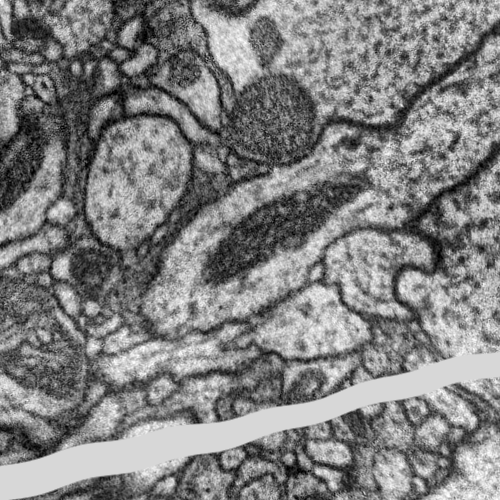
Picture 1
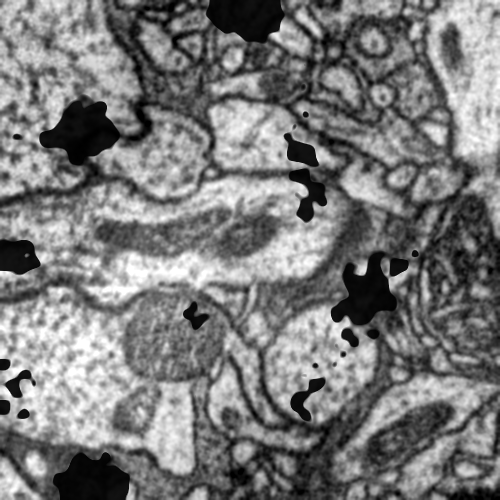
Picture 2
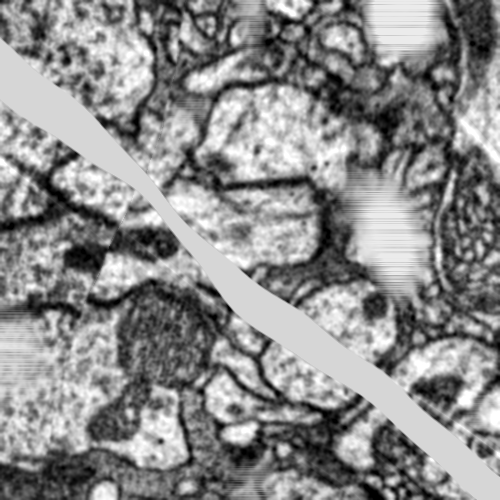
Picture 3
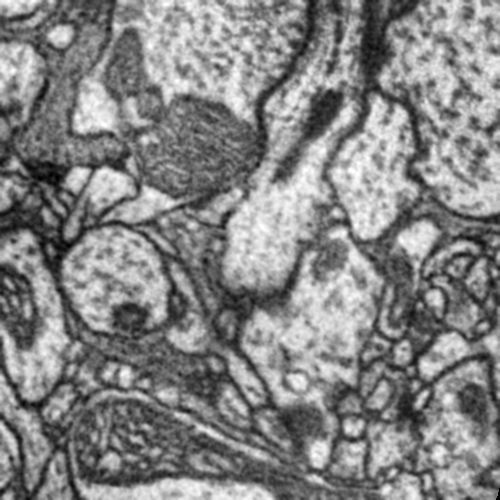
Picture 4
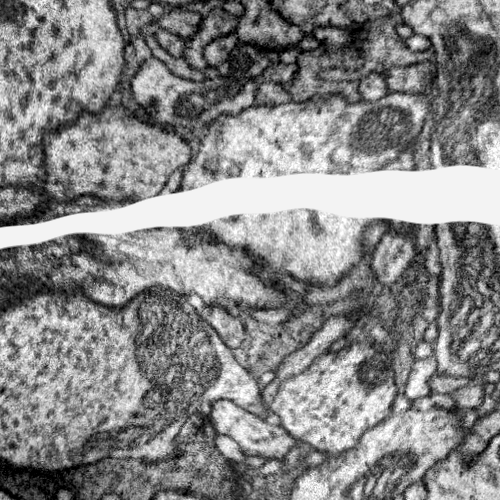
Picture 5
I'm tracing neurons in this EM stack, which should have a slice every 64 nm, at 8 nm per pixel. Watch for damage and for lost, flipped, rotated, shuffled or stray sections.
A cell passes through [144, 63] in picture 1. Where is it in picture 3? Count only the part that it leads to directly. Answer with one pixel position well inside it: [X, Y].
[242, 434]

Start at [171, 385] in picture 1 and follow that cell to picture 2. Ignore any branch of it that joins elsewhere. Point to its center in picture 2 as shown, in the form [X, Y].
[398, 181]

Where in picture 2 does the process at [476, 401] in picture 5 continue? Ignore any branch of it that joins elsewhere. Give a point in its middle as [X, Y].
[438, 358]

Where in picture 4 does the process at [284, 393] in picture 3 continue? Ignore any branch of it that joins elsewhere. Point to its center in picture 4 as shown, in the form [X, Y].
[112, 276]

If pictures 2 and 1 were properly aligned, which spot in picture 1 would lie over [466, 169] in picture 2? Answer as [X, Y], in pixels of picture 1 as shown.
[103, 420]

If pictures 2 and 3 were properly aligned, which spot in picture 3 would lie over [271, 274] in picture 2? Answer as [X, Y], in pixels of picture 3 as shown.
[272, 267]

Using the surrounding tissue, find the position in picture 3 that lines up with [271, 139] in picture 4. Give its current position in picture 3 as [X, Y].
[132, 272]

